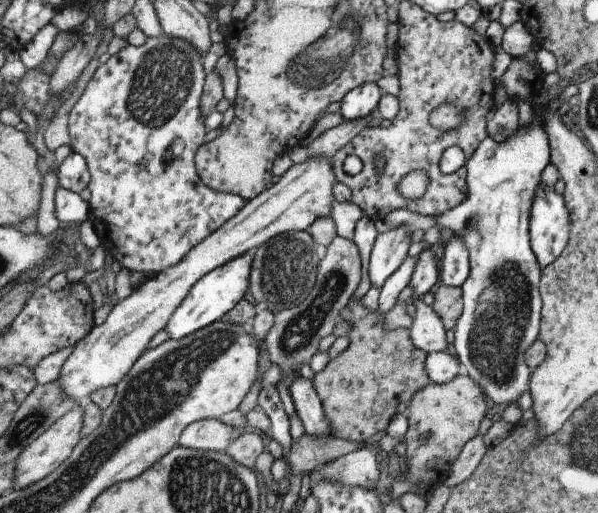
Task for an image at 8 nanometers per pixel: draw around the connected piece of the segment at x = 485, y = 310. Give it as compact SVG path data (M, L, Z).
M542 89L538 95L534 95L538 101L534 100L534 97L530 101L533 118L527 123L528 126L520 123L520 127L507 140L501 142L495 142L486 132L485 139L477 145L470 159L466 160L468 175L465 200L448 212L438 215L420 215L408 209L394 209L374 223L378 234L400 226L404 226L412 233L417 229L427 230L438 226L450 234L459 234L463 238L469 251L470 271L466 281L461 285L463 310L455 325L453 344L457 360L464 371L467 371L496 405L518 403L519 397L529 389L531 368L526 365L525 353L530 345L539 339L541 322L539 285L542 267L531 248L529 221L536 190L541 184L540 174L544 171L544 167L551 163L549 137L541 114L545 106L550 105L552 109L557 107L557 104L553 98L550 100L549 90Z

